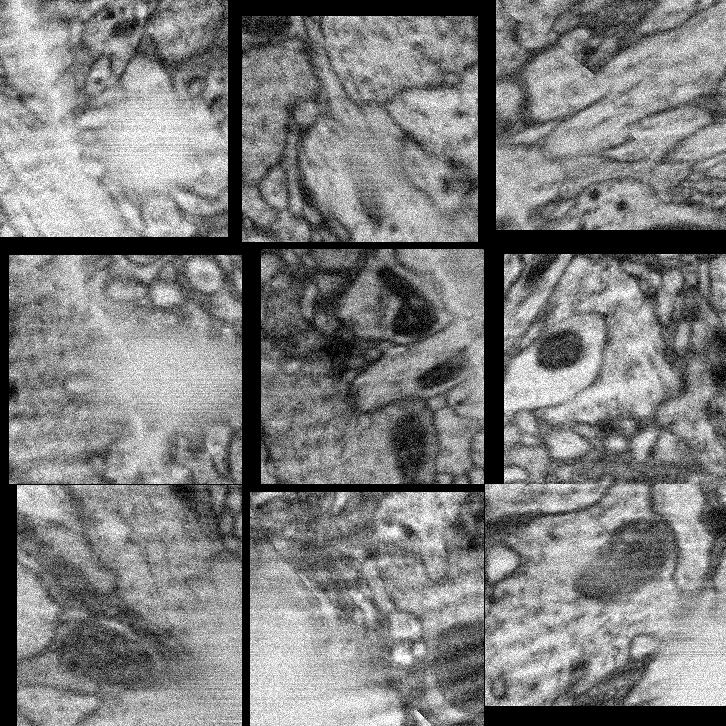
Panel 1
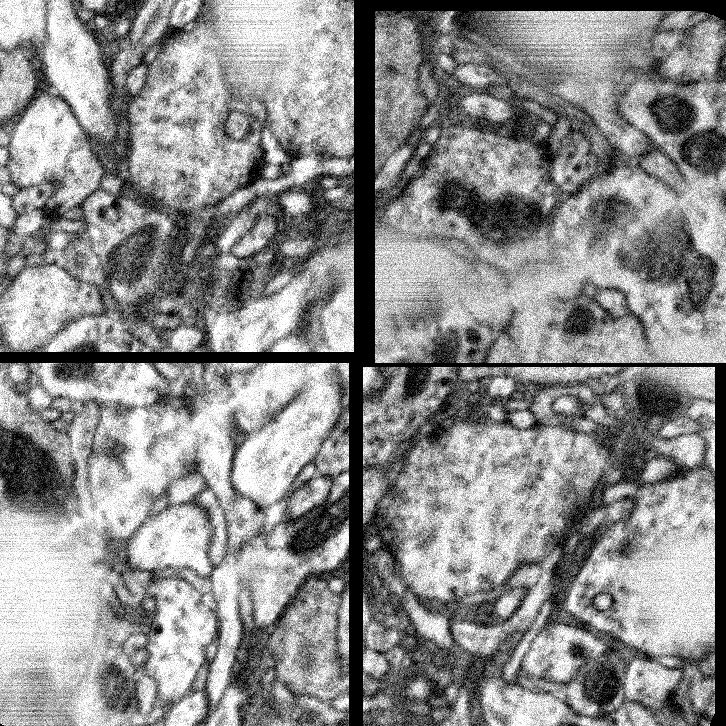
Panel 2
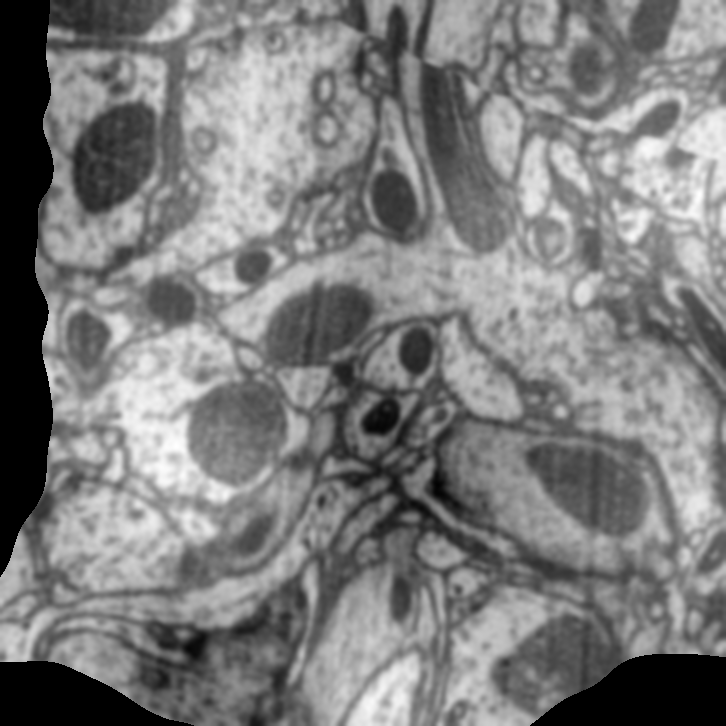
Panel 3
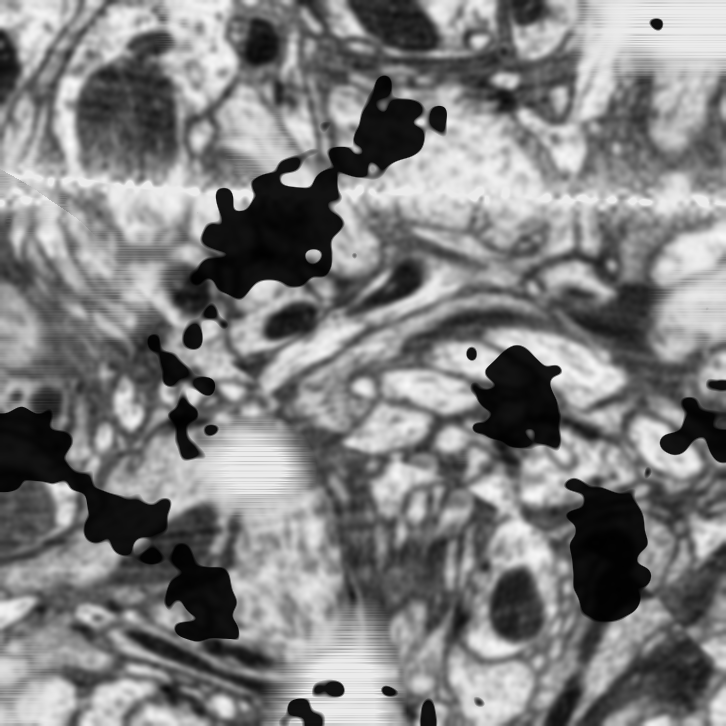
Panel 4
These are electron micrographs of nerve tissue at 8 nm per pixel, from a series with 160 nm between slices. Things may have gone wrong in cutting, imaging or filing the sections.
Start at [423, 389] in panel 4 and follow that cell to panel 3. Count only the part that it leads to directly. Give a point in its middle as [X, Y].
[534, 183]

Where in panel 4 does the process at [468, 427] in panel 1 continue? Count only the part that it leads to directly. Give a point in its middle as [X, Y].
[601, 467]

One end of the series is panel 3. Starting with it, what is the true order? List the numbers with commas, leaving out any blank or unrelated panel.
3, 4, 2, 1

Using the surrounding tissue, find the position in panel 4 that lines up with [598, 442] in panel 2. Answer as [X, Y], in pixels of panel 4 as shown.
[321, 82]

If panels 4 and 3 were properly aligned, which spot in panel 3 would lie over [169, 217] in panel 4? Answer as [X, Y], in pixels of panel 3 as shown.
[308, 429]

